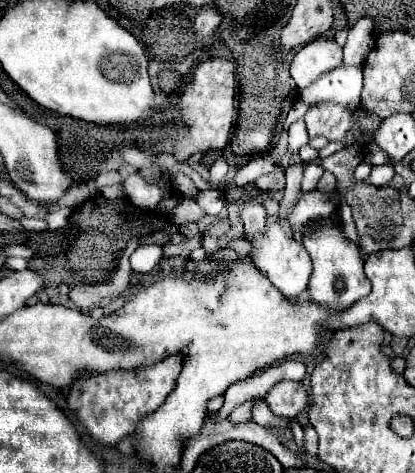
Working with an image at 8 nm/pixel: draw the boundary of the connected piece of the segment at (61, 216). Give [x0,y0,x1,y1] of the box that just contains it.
[47,208,71,230]

